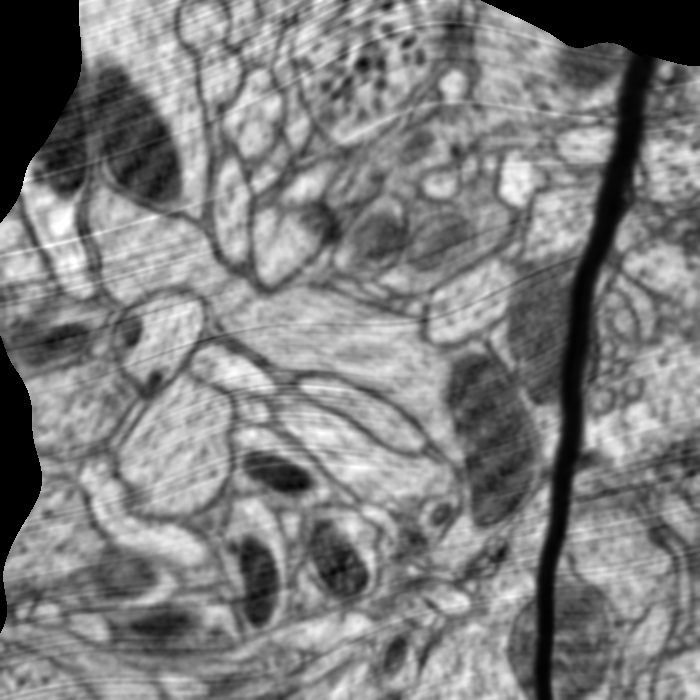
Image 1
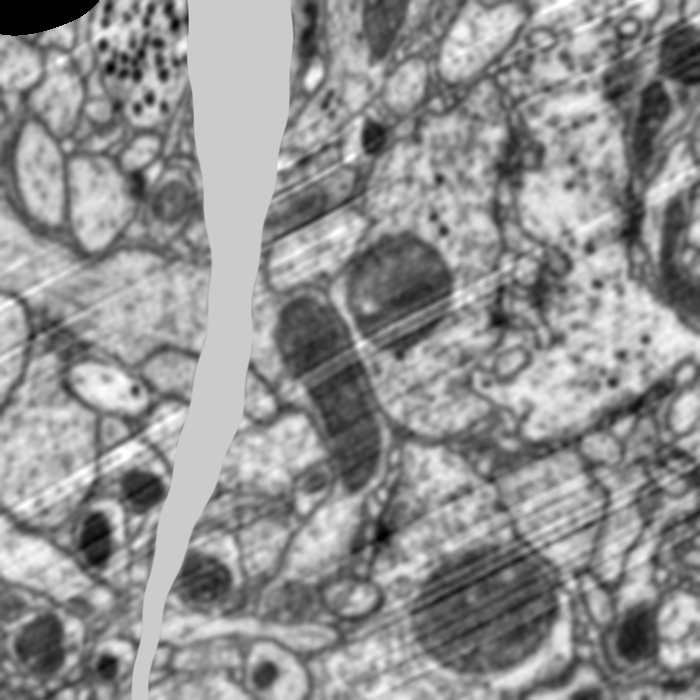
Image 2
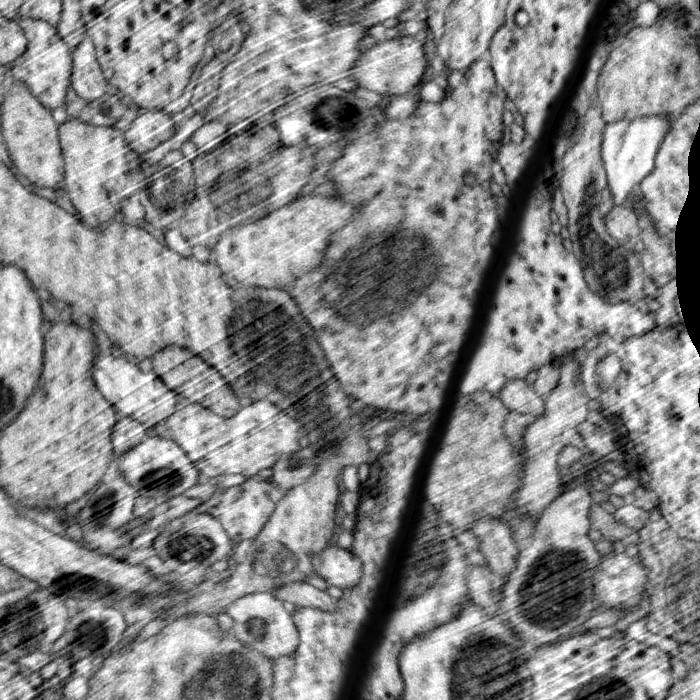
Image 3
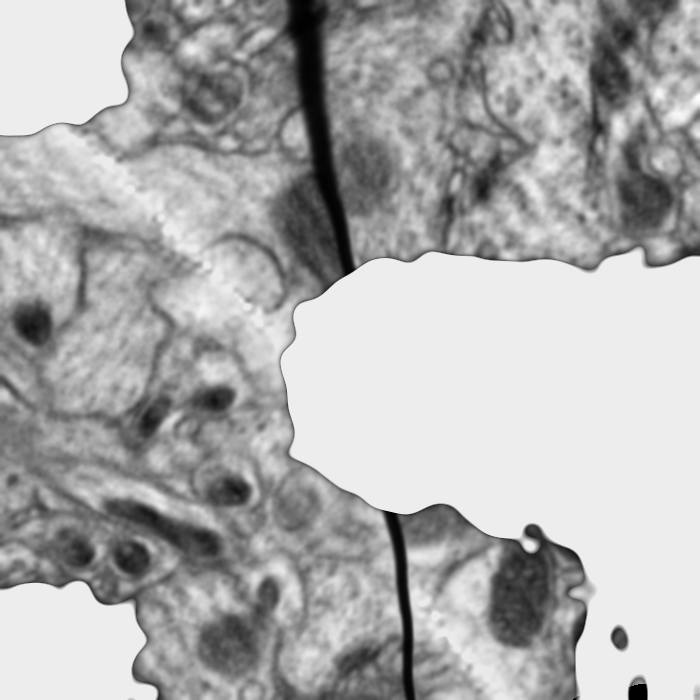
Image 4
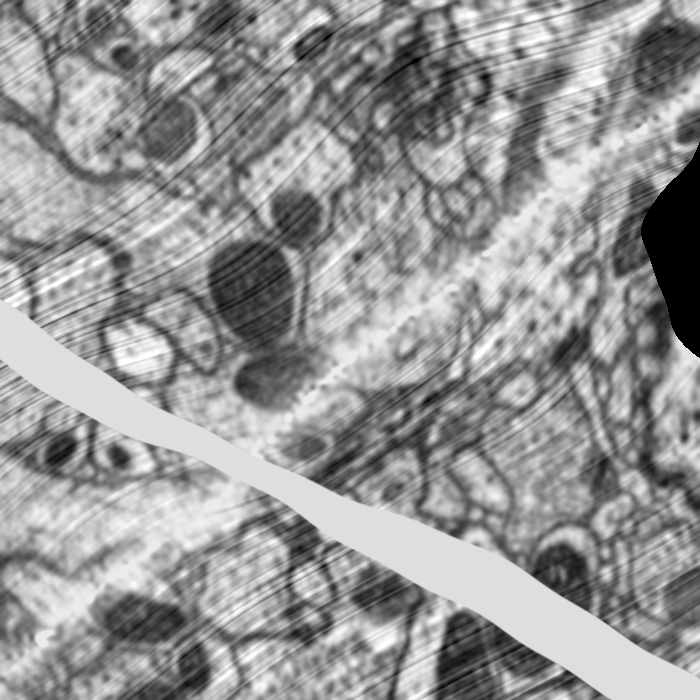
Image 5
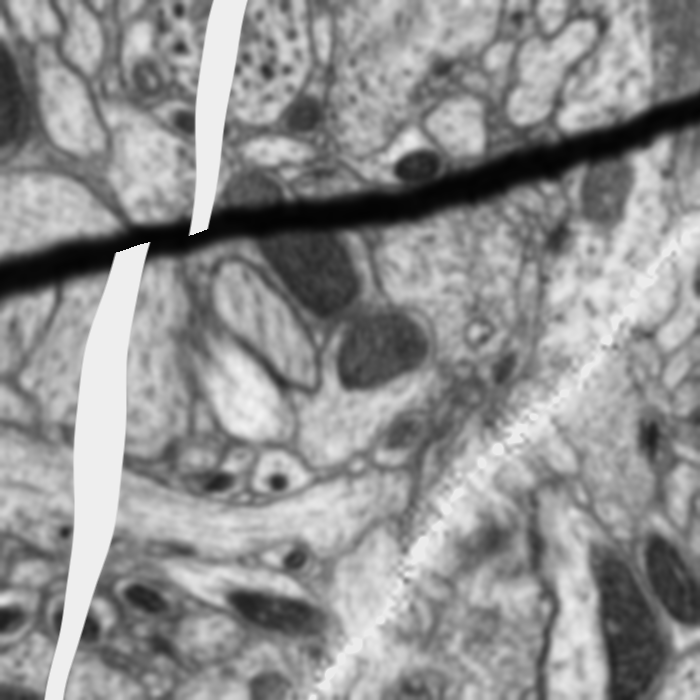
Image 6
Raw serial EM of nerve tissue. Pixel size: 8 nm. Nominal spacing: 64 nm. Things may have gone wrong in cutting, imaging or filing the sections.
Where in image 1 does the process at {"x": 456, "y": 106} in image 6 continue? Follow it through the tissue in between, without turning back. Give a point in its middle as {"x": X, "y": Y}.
{"x": 583, "y": 148}

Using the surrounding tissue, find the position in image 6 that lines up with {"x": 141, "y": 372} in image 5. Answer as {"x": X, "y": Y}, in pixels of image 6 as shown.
{"x": 255, "y": 431}

